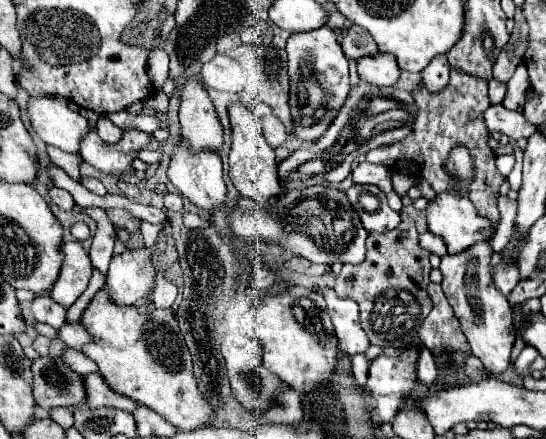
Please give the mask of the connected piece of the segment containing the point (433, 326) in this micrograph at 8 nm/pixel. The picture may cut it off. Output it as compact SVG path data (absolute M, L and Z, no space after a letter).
M430 283L428 293L434 301L434 307L418 331L420 341L434 355L440 355L442 347L450 347L452 351L462 351L468 345L468 341L464 339L460 323L452 311L442 287L436 283Z

